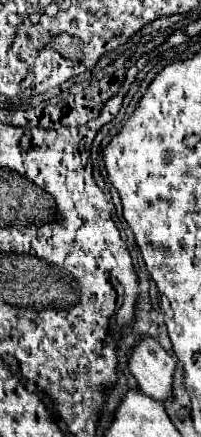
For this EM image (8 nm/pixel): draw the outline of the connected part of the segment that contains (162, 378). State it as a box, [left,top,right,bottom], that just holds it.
[129,337,175,403]

